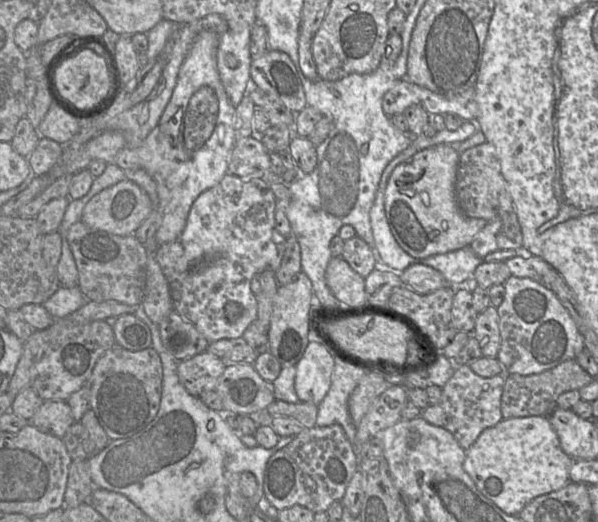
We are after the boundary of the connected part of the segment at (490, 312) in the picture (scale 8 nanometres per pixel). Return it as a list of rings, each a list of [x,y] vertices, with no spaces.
[[[489,306],[478,315],[472,336],[478,341],[483,357],[497,358],[501,345],[497,308]]]

